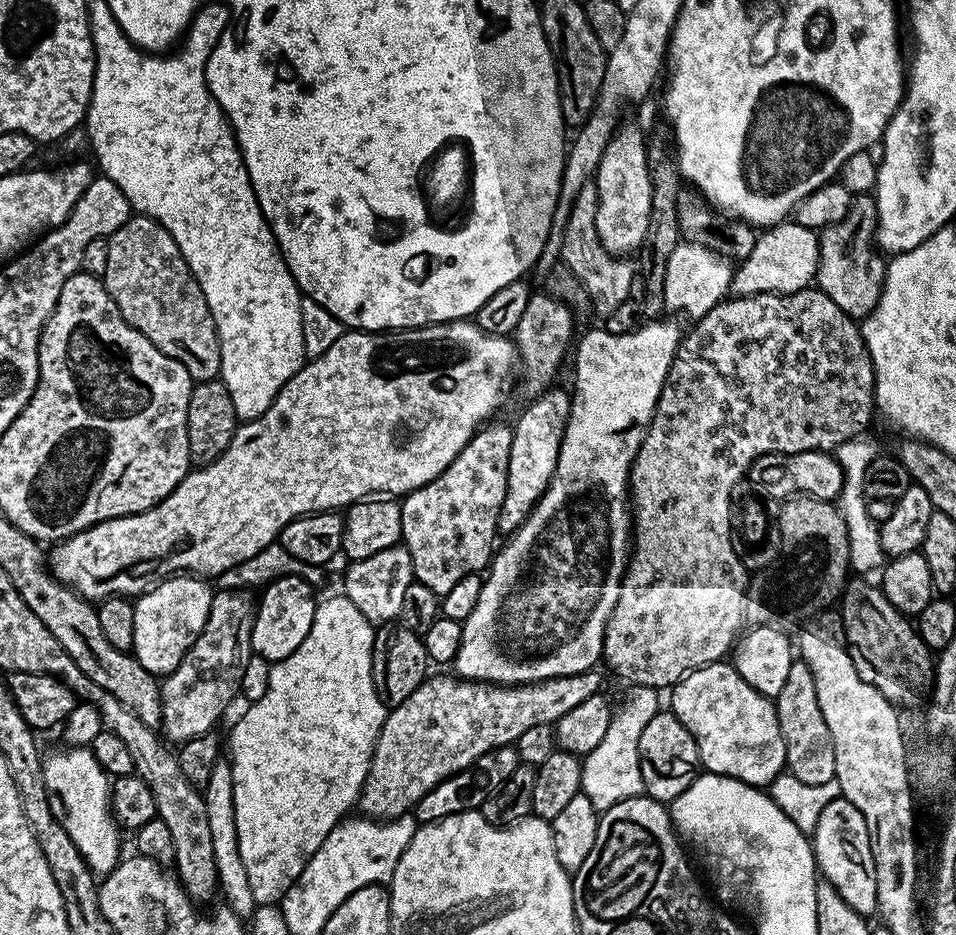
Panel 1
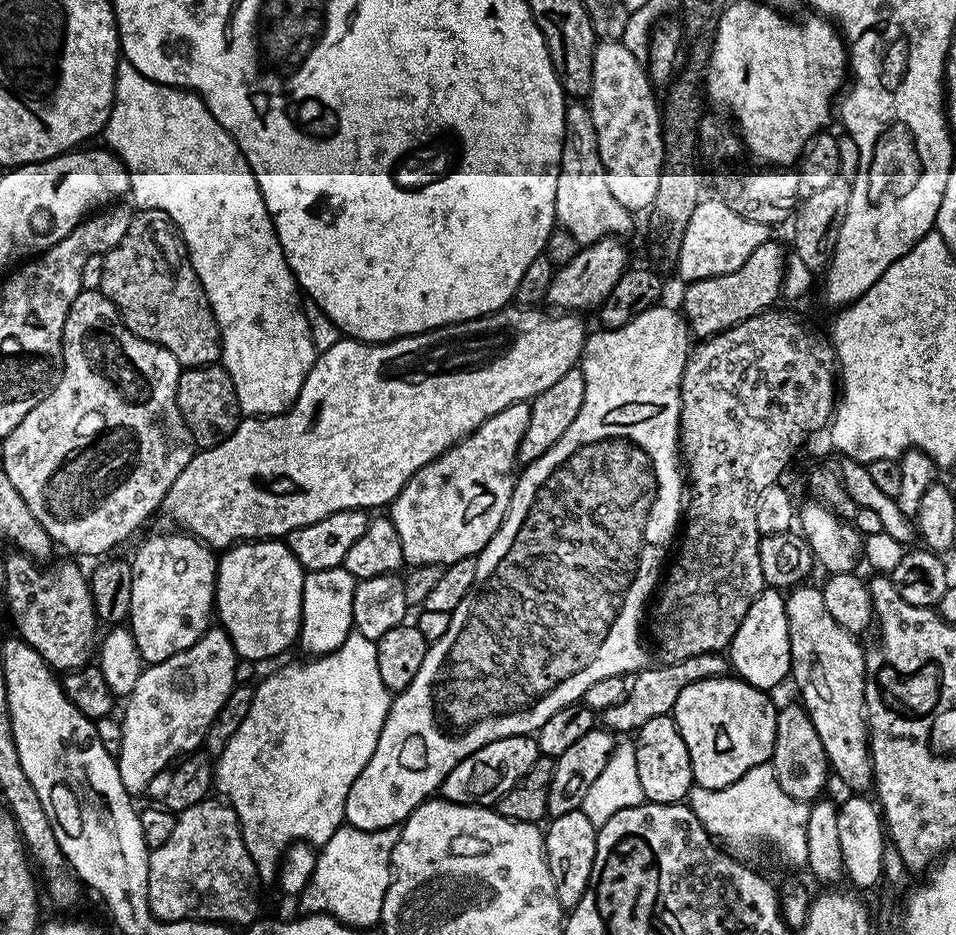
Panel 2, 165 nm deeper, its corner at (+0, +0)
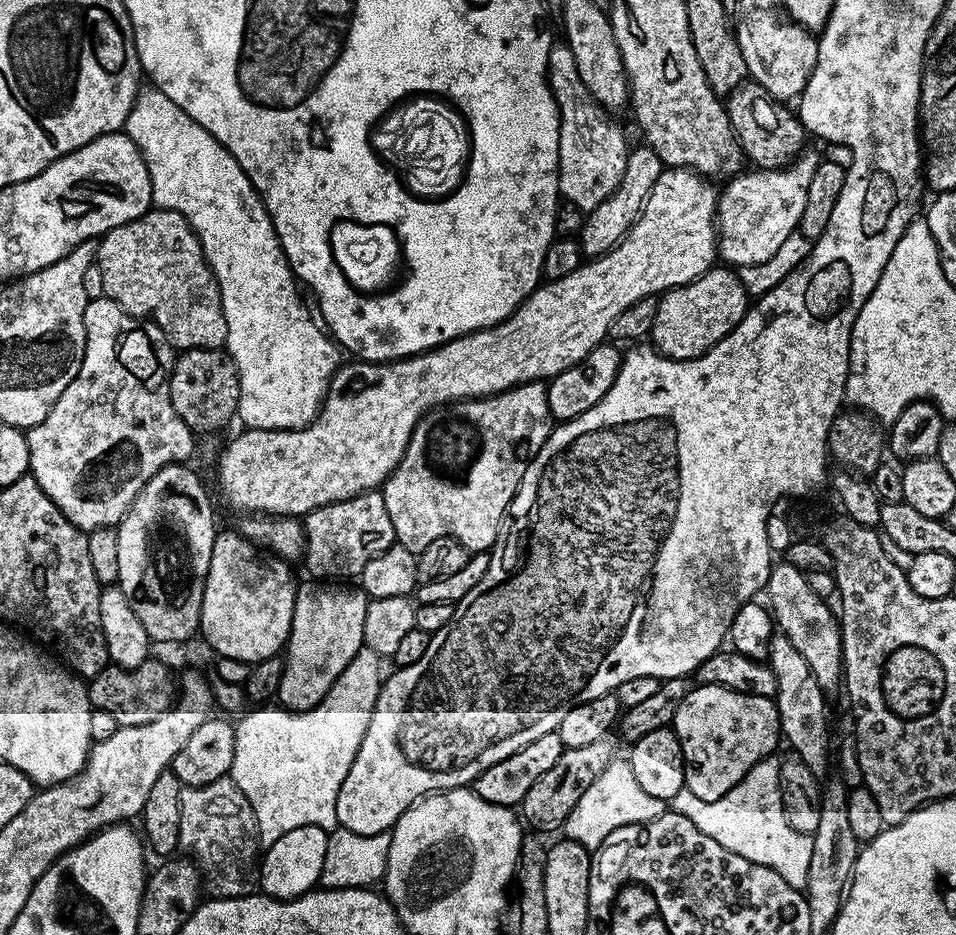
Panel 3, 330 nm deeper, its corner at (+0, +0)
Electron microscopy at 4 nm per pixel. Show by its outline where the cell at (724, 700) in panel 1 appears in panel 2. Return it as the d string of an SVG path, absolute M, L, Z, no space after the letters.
M731 675L694 682L694 686L686 686L686 690L678 694L674 719L682 734L682 742L686 742L686 750L690 750L692 779L699 787L725 788L738 782L746 770L771 761L778 708L772 705L768 696L771 695L765 689L750 686L745 680Z

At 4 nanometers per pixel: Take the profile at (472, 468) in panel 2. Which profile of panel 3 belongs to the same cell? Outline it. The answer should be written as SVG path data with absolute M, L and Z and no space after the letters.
M533 382L519 384L517 388L508 388L496 396L481 396L478 400L457 400L443 406L437 406L430 412L424 413L422 419L416 421L414 430L410 434L410 442L400 459L400 465L388 475L382 485L382 495L386 502L386 514L390 514L390 522L394 526L394 534L403 548L417 554L426 550L430 542L451 538L464 545L465 549L480 554L495 545L508 511L508 504L514 498L522 478L526 474L528 464L538 454L538 450L548 441L550 431L550 417L548 414L548 390L543 383Z

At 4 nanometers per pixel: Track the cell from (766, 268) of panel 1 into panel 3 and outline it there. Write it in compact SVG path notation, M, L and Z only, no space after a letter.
M713 266L698 278L679 284L677 288L670 288L659 297L660 305L658 314L654 314L650 340L660 355L669 356L671 360L693 360L703 352L710 351L714 345L722 342L722 338L726 338L736 329L738 322L742 322L742 318L748 313L750 299L748 300L743 282L735 274L737 275L731 267Z

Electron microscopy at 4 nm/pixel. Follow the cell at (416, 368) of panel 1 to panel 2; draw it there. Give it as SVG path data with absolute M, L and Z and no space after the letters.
M509 306L492 313L490 316L480 316L477 320L463 320L461 324L447 324L429 332L419 332L413 336L401 336L398 340L390 340L383 344L366 344L363 340L340 338L334 346L321 351L316 361L312 363L310 374L306 374L306 382L302 382L302 390L292 403L286 414L266 416L263 418L241 419L239 426L218 446L205 448L193 455L192 461L174 478L170 490L164 496L162 512L172 520L177 520L179 527L185 533L198 540L203 540L213 550L227 550L233 544L250 540L267 540L269 538L284 538L295 528L310 526L338 510L363 508L365 510L380 510L391 505L396 495L430 462L434 462L446 450L450 450L460 440L465 440L482 422L486 422L494 414L506 410L511 404L531 402L542 390L547 390L566 370L577 367L580 355L584 349L586 329L579 315L556 314L551 311L540 312L536 306Z

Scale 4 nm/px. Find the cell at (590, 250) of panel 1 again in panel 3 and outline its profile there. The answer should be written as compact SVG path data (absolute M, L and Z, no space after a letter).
M573 82L555 85L554 92L559 97L558 107L562 113L558 142L560 194L564 200L574 202L574 206L587 214L606 202L606 198L610 198L610 194L614 194L622 182L622 174L626 174L630 143L624 137L623 130L608 121L609 113L593 99L586 98L583 84Z

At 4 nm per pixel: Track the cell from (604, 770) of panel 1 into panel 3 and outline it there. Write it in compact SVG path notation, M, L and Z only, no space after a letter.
M609 763L602 775L592 783L590 790L578 798L578 806L570 810L570 818L566 818L562 832L567 839L576 840L584 848L595 850L606 843L614 830L631 824L645 824L658 818L665 810L665 801L646 794L646 790L638 786L631 763Z

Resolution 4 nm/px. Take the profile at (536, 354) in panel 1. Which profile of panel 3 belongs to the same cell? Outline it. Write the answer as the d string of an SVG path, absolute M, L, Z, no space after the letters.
M633 147L629 151L626 174L622 174L622 182L616 187L614 194L610 194L610 198L606 198L606 202L602 202L593 212L585 215L584 225L578 233L580 250L585 257L604 256L627 236L628 231L644 211L644 202L648 199L654 182L658 182L658 178L665 170L666 165L658 158L658 154L654 154L652 148Z

